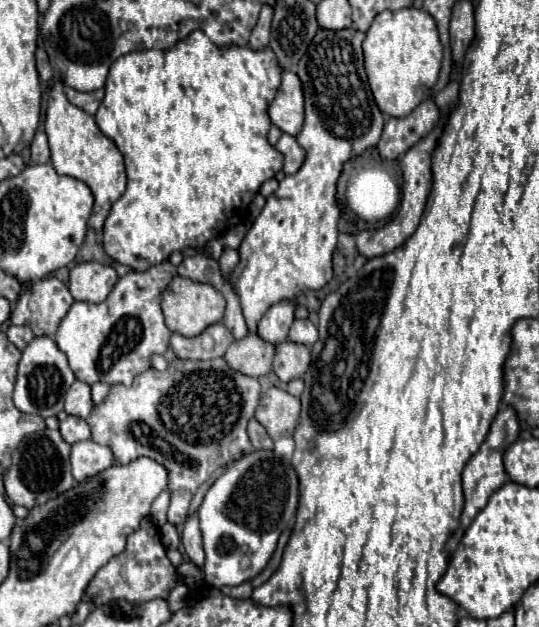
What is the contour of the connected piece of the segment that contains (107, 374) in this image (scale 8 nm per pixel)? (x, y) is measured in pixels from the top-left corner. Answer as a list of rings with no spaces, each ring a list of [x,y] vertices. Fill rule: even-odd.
[[[171,261],[149,267],[147,271],[131,271],[117,281],[105,303],[91,305],[75,301],[63,323],[59,323],[55,343],[67,355],[69,367],[79,381],[89,385],[105,381],[109,385],[125,383],[131,385],[133,377],[151,367],[149,357],[153,353],[163,355],[169,347],[171,331],[165,325],[161,311],[161,289],[177,275],[177,267]]]

